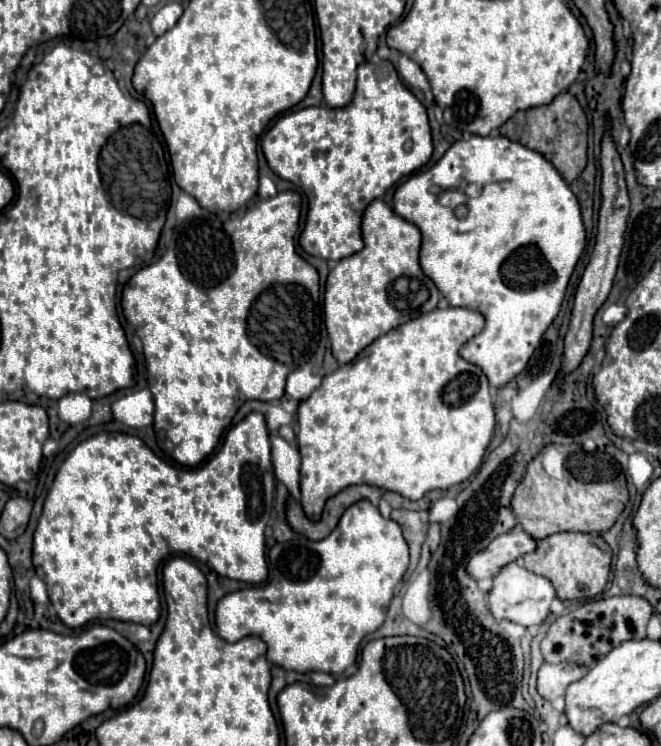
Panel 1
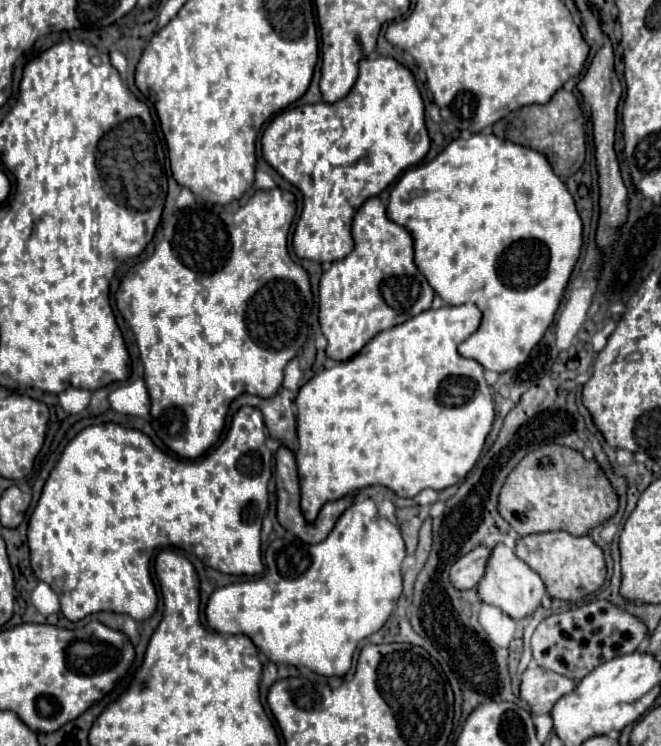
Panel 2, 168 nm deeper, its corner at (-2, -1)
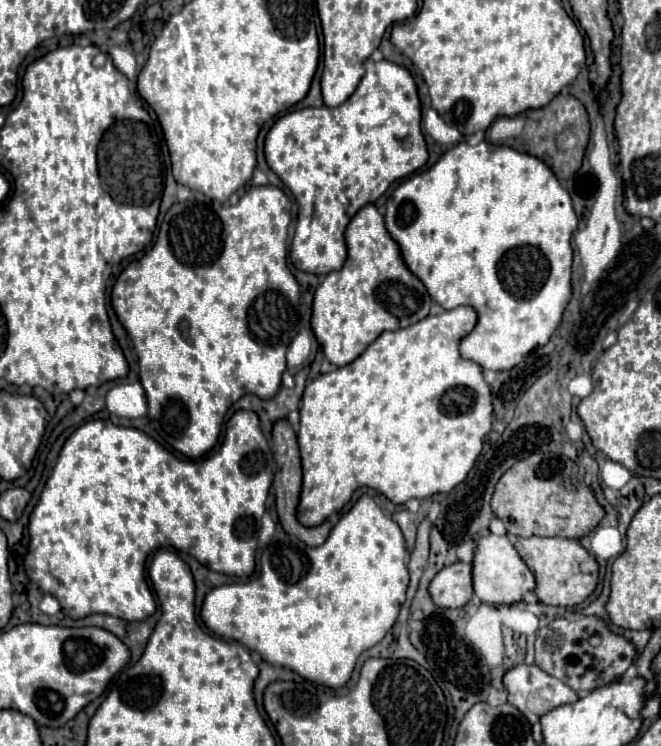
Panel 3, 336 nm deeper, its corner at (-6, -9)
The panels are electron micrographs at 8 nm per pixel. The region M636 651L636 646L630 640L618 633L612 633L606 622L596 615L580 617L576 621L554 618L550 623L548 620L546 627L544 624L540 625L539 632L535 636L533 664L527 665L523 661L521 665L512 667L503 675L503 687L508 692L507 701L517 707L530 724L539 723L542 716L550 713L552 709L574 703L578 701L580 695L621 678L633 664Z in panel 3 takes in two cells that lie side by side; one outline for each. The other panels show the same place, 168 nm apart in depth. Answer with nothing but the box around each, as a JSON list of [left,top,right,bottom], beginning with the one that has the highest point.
[[533,615,636,695],[503,661,579,724]]

